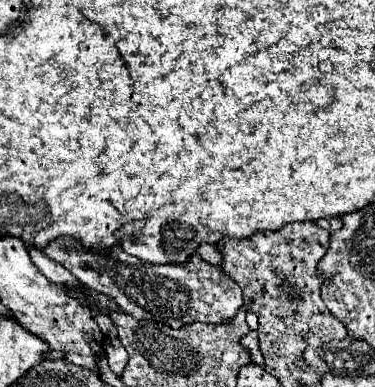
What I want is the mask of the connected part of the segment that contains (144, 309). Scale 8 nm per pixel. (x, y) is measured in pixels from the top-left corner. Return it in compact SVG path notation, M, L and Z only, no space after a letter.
M51 243L51 247L47 247L43 253L67 267L79 281L83 281L83 285L109 295L119 307L123 307L125 313L137 319L155 319L173 329L185 327L193 321L223 323L233 319L243 305L239 285L227 277L221 267L203 261L199 255L193 255L185 265L151 265L131 259L131 255L123 255L123 251L117 247L111 251L111 255L87 255L75 251L75 247L65 251L61 243Z

